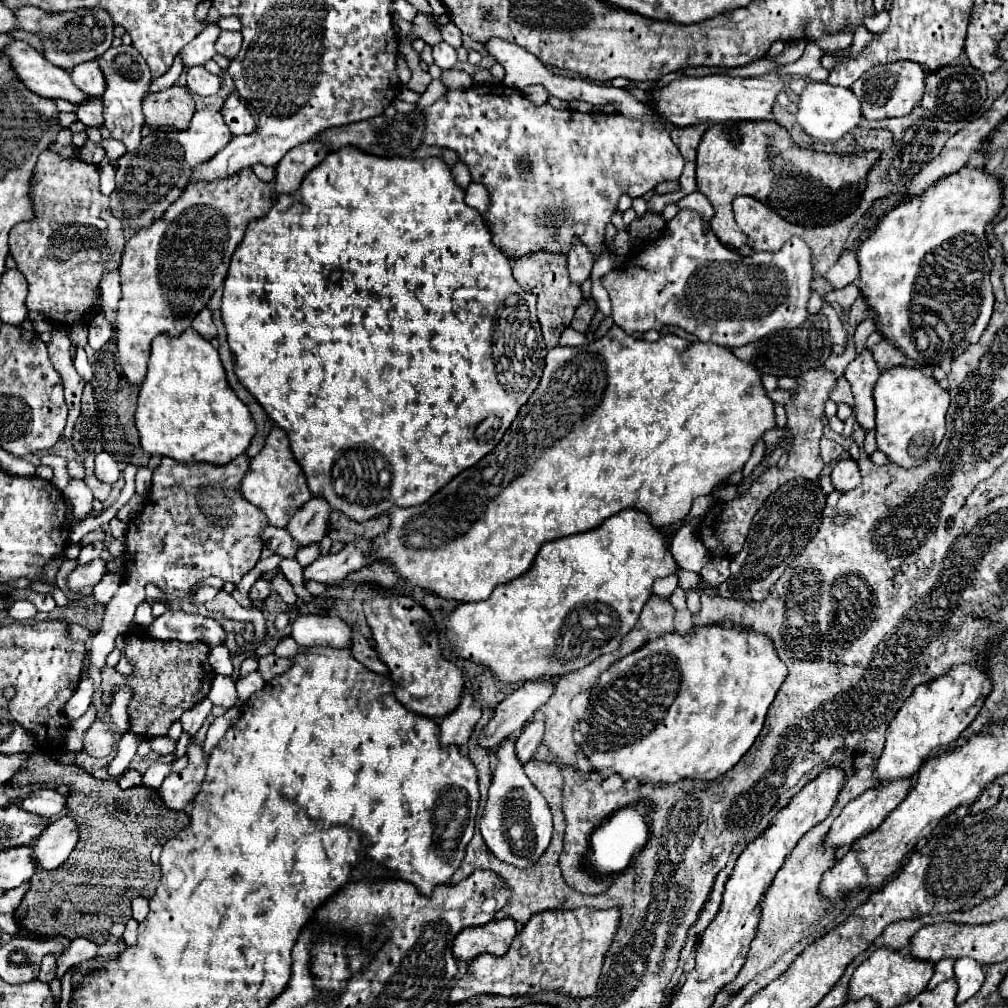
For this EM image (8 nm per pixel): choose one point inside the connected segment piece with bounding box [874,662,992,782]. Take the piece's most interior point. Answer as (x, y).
(937, 713)

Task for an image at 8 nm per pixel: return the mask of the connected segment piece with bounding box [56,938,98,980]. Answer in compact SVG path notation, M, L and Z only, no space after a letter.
M74 938L70 946L64 948L62 956L56 962L56 978L60 980L66 974L66 970L70 970L72 966L76 966L76 964L80 964L84 960L96 958L96 956L98 956L98 946L96 944L86 942L82 938Z

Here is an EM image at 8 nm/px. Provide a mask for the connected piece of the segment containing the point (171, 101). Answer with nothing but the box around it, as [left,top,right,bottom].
[142,86,196,130]

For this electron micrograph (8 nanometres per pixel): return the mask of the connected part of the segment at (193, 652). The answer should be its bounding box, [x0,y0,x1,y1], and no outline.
[102,634,216,740]

